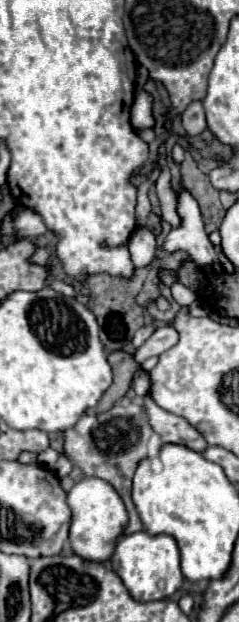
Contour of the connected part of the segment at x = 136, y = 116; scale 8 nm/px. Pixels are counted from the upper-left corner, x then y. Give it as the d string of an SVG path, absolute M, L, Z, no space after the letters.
M138 86L138 92L131 109L131 123L136 129L152 128L155 124L152 115L152 103L154 98L142 88Z

